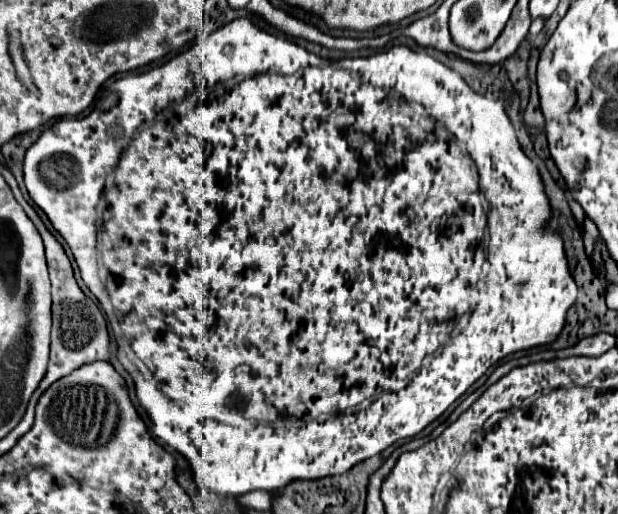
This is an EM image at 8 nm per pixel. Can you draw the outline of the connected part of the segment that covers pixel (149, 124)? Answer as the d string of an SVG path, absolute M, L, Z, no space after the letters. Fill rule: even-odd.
M240 17L240 19L234 19L234 21L232 21L232 23L228 23L228 25L224 25L224 27L220 27L220 29L216 29L216 31L214 31L214 33L212 33L212 35L210 35L210 37L208 37L208 39L204 39L204 41L200 41L200 43L196 43L196 45L192 45L192 47L190 47L190 49L188 49L188 51L184 51L184 53L180 53L180 55L176 55L176 57L172 57L172 59L170 59L170 61L168 61L168 63L164 63L164 65L160 65L160 67L154 67L154 69L150 69L150 71L144 71L144 73L131 73L131 72L129 72L129 73L128 73L128 74L126 74L126 75L124 75L124 76L122 76L122 77L120 77L120 78L118 78L118 81L114 81L114 83L112 83L112 85L110 85L110 87L108 87L108 89L106 89L106 91L104 91L104 93L102 93L102 95L100 95L100 99L98 99L98 103L96 103L96 107L94 107L94 109L92 109L92 113L90 113L90 115L86 115L86 117L84 117L84 119L66 119L66 121L58 121L58 123L56 123L56 125L54 125L54 127L50 127L50 129L48 129L48 131L44 131L44 133L42 133L42 135L40 135L40 137L38 137L38 141L36 141L36 143L34 143L34 145L32 145L32 147L30 147L30 149L28 149L28 151L26 151L26 157L24 157L24 183L26 183L26 189L28 189L28 193L30 193L30 197L32 197L32 201L34 201L34 203L36 203L36 205L38 205L38 207L40 207L40 209L42 209L42 211L44 211L44 213L46 213L46 215L48 215L48 219L50 219L50 221L52 221L52 225L54 225L54 229L56 229L56 231L58 231L58 233L60 233L60 235L62 235L62 237L64 237L64 239L66 239L66 243L68 243L68 245L70 245L70 249L72 249L72 253L74 253L74 257L76 257L76 261L78 261L78 267L80 267L80 273L82 273L82 279L84 279L84 283L86 283L86 285L88 285L88 289L90 289L90 291L92 291L92 293L94 293L94 295L96 295L96 297L98 297L98 301L100 301L100 303L102 303L102 309L104 309L104 313L106 313L106 317L108 317L108 321L109 321L109 325L110 325L110 327L111 327L111 328L112 328L112 332L113 332L113 335L114 335L114 337L115 337L115 339L116 339L116 343L117 343L117 342L118 342L118 343L117 343L117 350L116 350L116 355L117 355L117 354L118 354L118 359L120 359L120 363L122 363L122 365L124 365L124 367L126 367L126 369L128 369L128 371L130 371L130 375L132 375L132 379L134 379L134 383L136 383L136 397L138 397L138 401L140 401L140 405L142 405L142 407L144 407L144 409L146 409L146 413L148 413L148 417L150 417L150 421L152 421L152 433L154 433L154 435L156 435L156 437L160 437L160 439L162 439L162 441L166 441L166 443L168 443L168 445L170 445L170 447L172 447L172 449L176 449L176 451L178 451L178 453L182 453L182 455L184 455L184 457L186 457L186 459L188 459L188 461L190 461L190 463L192 463L192 467L194 467L194 477L196 477L196 481L198 481L198 485L200 485L200 489L204 489L204 491L218 491L218 493L232 493L232 495L236 495L236 497L238 497L238 495L244 495L244 493L248 493L248 491L254 491L254 489L264 489L264 491L274 491L274 489L278 489L278 487L282 487L282 485L288 485L288 483L290 483L290 481L294 481L294 479L318 479L318 477L326 477L326 475L340 475L340 473L346 473L346 471L348 471L348 469L350 469L350 467L352 467L352 465L356 465L356 463L360 463L360 461L364 461L364 459L368 459L368 457L372 457L372 455L376 455L376 453L380 453L380 451L384 451L384 449L386 449L386 447L390 447L390 445L392 445L392 443L396 443L396 441L400 441L400 439L408 439L408 437L414 437L414 435L416 435L416 433L420 433L420 431L422 431L422 429L424 429L424 427L426 427L426 425L428 425L428 423L432 423L432 421L434 421L434 419L436 419L436 417L440 417L440 415L442 415L442 413L444 413L444 411L446 411L446 409L448 409L448 407L450 407L450 405L452 405L452 403L454 403L454 401L456 401L456 399L458 399L458 397L460 397L460 395L462 395L462 393L464 393L464 391L466 391L466 389L468 389L468 387L470 387L470 385L472 385L472 383L474 383L474 381L476 381L476 379L478 379L478 377L480 377L480 375L482 375L482 373L484 373L484 371L486 371L486 369L488 369L488 367L490 367L490 365L494 365L494 363L496 363L496 361L500 361L500 359L502 359L502 357L506 357L506 355L510 355L510 353L514 353L514 351L522 351L522 349L530 349L530 347L534 347L534 345L544 345L544 343L552 343L552 341L554 341L554 339L556 339L556 337L558 337L558 333L560 333L560 329L562 329L562 325L564 325L564 319L566 319L566 311L568 311L568 307L570 307L570 305L572 305L572 303L574 303L574 301L576 301L576 283L574 283L574 279L572 279L572 275L570 275L570 271L568 271L568 261L567 261L567 258L566 258L566 255L565 255L565 251L564 251L564 245L562 245L562 239L560 239L560 235L558 235L558 233L556 233L556 231L552 231L552 229L548 229L548 227L546 227L546 221L548 221L548 217L551 217L551 216L552 216L552 213L551 213L551 210L550 210L550 205L549 205L549 200L548 200L548 198L547 198L547 196L546 196L546 194L545 194L545 192L544 192L544 187L542 187L542 181L540 181L540 175L538 175L538 169L536 169L536 165L534 165L534 163L532 163L532 161L530 161L530 159L528 159L528 157L526 157L526 155L524 155L524 151L522 151L522 149L520 149L520 143L518 143L518 139L516 139L516 133L514 133L514 127L512 127L512 123L510 123L510 119L508 119L508 115L506 115L506 111L504 111L504 105L502 105L502 103L500 103L500 101L494 101L494 99L486 99L486 97L482 97L482 95L478 95L478 93L474 93L474 91L472 91L472 89L470 89L470 87L468 87L468 85L466 85L466 81L464 81L464 79L462 79L462 77L460 77L460 75L458 75L458 73L456 73L456 71L452 71L452 69L448 69L448 67L446 67L446 65L442 65L442 63L438 63L438 61L436 61L436 59L434 59L434 57L430 57L430 55L426 55L426 53L416 53L416 51L412 51L412 49L408 49L408 47L404 47L404 45L398 45L398 47L390 47L390 49L386 49L386 51L382 51L382 53L376 53L376 55L370 55L370 57L356 57L356 59L344 59L344 61L340 61L340 65L334 65L334 67L324 67L324 69L320 69L320 67L316 67L316 65L310 65L310 63L308 63L308 53L306 53L306 51L304 51L304 49L302 49L302 47L298 47L298 45L294 45L294 43L290 43L290 41L286 41L286 39L284 39L284 37L276 37L276 35L268 35L268 33L266 33L266 31L262 31L262 29L258 29L258 27L256 27L256 25L254 25L254 23L250 23L250 21L248 21L248 19L246 19L246 17ZM487 213L488 213L488 239L490 239L490 241L488 241L488 257L486 257L486 254L487 254L487 253L486 253L486 249L485 249L485 247L484 247L484 246L483 246L483 244L482 244L482 235L484 235L484 227L487 227ZM486 276L488 276L488 281L486 281L486 283L484 283L484 281L479 281L479 280L481 280L481 279L482 279L482 278L483 278L483 277L486 277ZM472 289L478 289L478 297L480 297L480 299L478 299L478 303L476 303L476 305L474 305L474 313L472 313L472 315L470 315L470 317L468 317L468 325L466 325L466 327L464 327L464 329L462 329L462 331L460 331L460 333L458 333L458 335L454 335L454 337L450 337L450 333L452 333L452 329L454 329L454 325L456 325L456 317L460 317L460 315L462 315L462 313L466 313L466 311L468 311L468 309L470 309L470 299L472 299ZM134 353L136 353L136 355L138 355L138 357L140 357L140 359L142 359L142 361L144 361L144 363L146 363L146 367L148 367L148 369L150 369L150 371L152 371L152 373L154 373L154 377L156 377L156 379L158 379L158 381L160 381L160 389L162 389L162 391L164 391L164 393L166 393L166 395L168 395L168 397L166 397L166 395L164 395L164 393L162 393L162 391L160 391L160 389L158 389L158 381L154 381L154 377L150 377L150 371L148 371L148 369L146 369L146 367L144 367L144 365L142 365L142 361L138 361L138 357L134 357ZM406 381L408 381L408 385L406 385L406 387L402 387L402 389L398 389L398 391L392 391L392 389L394 389L394 387L396 387L396 385L402 385L402 383L406 383ZM372 397L374 397L374 401L370 401L370 405L368 405L368 407L366 407L366 409L362 409L362 411L346 411L346 409L348 409L348 407L352 407L352 405L356 405L356 403L362 403L362 401L364 401L364 399L372 399Z

